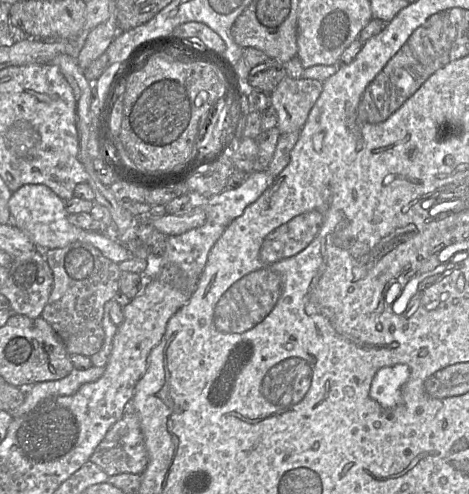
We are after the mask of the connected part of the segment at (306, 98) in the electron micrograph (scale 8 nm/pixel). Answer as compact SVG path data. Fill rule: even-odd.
M285 76L271 93L277 113L276 127L281 134L300 131L317 101L323 83L317 79L294 79Z

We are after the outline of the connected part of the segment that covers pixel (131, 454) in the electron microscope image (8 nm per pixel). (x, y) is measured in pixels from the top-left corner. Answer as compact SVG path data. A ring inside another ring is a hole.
M128 409L112 425L89 460L108 476L143 473L148 455L140 420L133 410Z

